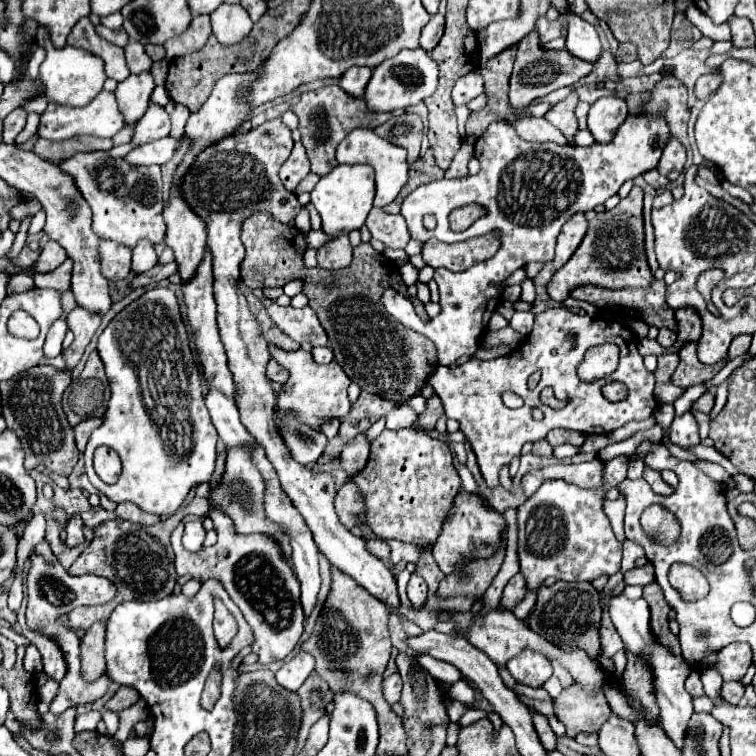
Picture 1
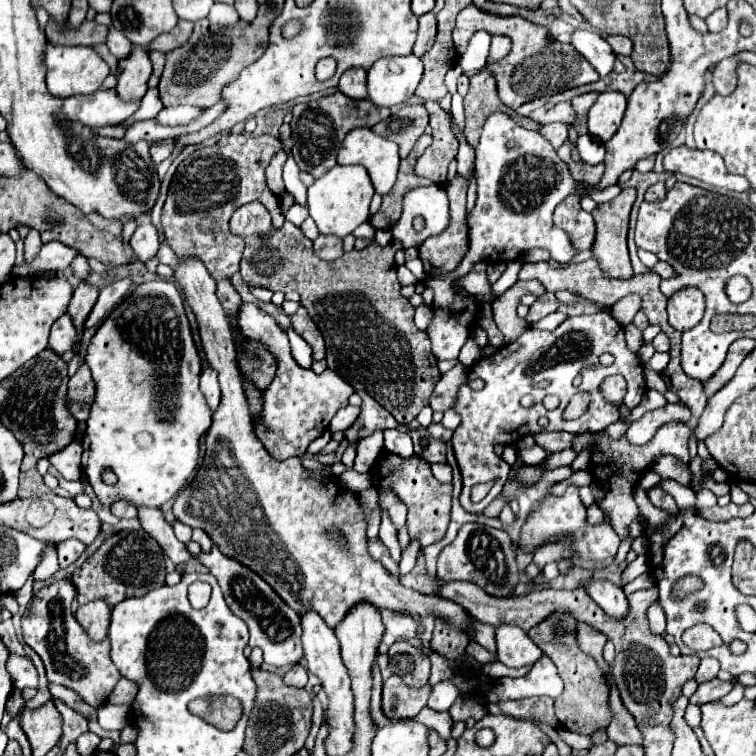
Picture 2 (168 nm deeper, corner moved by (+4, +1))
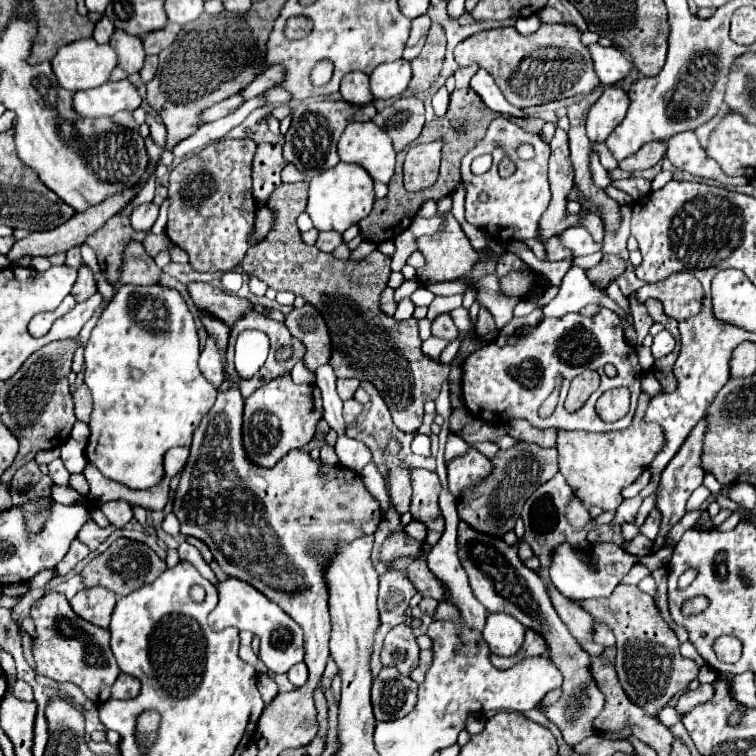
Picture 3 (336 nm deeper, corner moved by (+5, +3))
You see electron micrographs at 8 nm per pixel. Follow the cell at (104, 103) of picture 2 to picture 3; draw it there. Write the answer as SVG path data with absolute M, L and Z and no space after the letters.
M122 79L122 81L106 81L100 87L78 91L74 95L74 109L82 117L112 117L118 111L134 111L136 107L140 107L140 103L142 103L142 99L140 99L136 87L128 79Z

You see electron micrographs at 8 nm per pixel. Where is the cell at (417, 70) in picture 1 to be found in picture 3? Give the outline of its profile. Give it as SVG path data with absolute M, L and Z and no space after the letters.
M398 59L394 63L382 63L370 75L372 93L376 99L398 97L406 91L410 79L412 79L412 69L408 61Z

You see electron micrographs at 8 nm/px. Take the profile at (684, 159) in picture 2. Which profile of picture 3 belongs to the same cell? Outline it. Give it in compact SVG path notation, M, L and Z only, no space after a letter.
M684 131L668 139L668 159L676 169L688 171L694 176L714 179L720 185L744 185L746 177L730 177L722 173L720 165L706 155L694 131Z

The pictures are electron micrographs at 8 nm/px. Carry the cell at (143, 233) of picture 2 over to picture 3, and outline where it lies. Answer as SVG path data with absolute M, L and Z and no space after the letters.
M144 203L144 205L138 205L132 209L130 221L132 221L132 227L136 231L150 231L156 217L158 217L158 205L156 203Z

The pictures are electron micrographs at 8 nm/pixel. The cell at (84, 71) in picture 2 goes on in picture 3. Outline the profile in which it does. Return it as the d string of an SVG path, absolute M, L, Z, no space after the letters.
M92 37L64 45L52 59L58 83L68 91L82 91L106 83L116 65L112 45L100 45Z

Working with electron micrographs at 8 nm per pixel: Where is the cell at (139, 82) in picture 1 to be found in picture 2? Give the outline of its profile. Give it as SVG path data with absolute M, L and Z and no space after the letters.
M135 47L133 53L119 61L117 69L117 95L123 101L141 101L147 91L147 81L151 77L151 61L143 47Z

